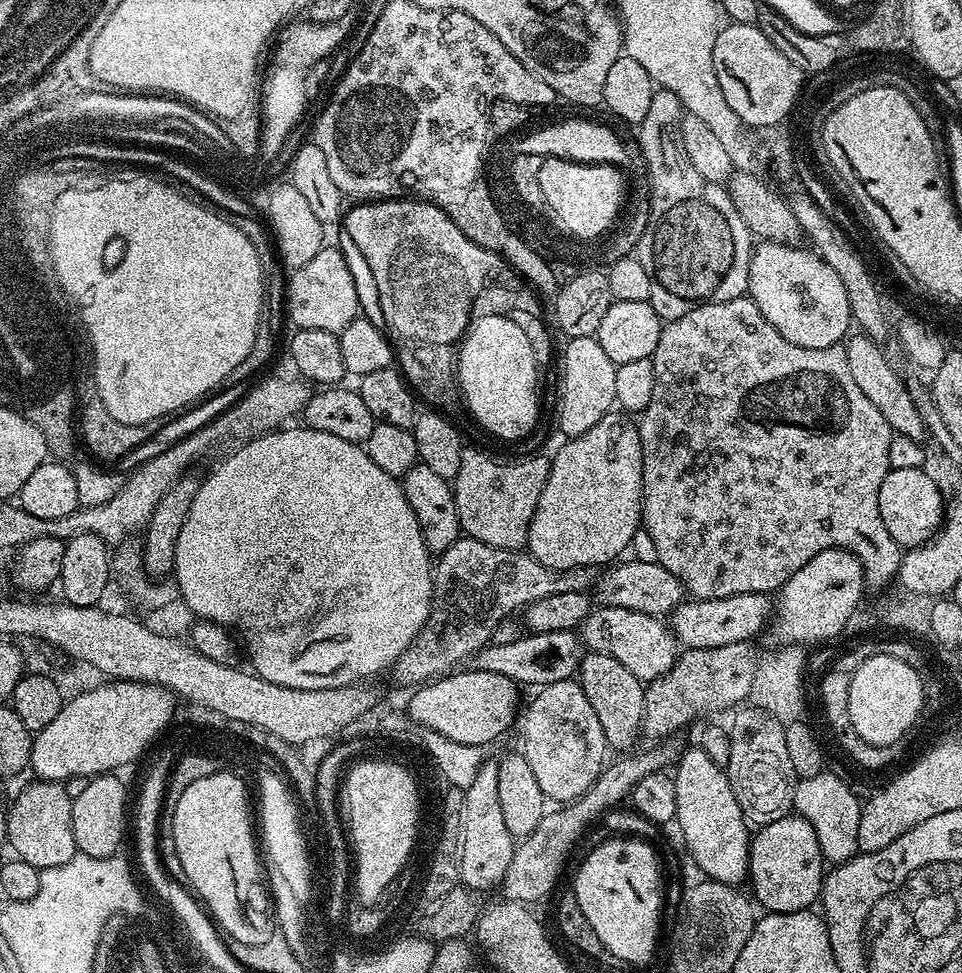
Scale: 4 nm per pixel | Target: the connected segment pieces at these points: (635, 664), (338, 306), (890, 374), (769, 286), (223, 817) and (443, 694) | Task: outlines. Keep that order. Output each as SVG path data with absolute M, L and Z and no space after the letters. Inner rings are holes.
M618 606L597 607L584 619L582 643L587 651L605 652L610 658L618 658L618 662L642 682L656 680L667 668L674 667L678 659L676 638L661 617Z
M325 246L306 262L306 266L295 269L286 280L286 316L293 320L296 328L330 330L339 333L350 322L361 315L360 292L356 289L356 276L348 260L336 248Z
M863 334L849 335L843 347L846 350L846 362L850 366L850 375L858 385L858 390L862 390L862 394L870 398L870 403L882 413L882 418L886 418L893 433L923 441L926 436L924 419L918 414L918 406L909 394L905 381L903 379L900 381L899 374L892 369L891 362L884 357L884 352L880 349L883 347Z
M757 243L750 262L747 295L786 342L807 348L829 348L849 335L848 324L850 328L853 323L852 307L842 278L838 278L835 270L815 251L802 247Z
M235 771L215 772L206 778L198 778L198 782L190 782L190 786L182 790L182 798L178 798L178 806L174 806L172 819L174 846L179 871L182 876L184 872L183 879L202 901L208 915L220 915L221 926L245 942L263 942L274 929L274 903L266 883L261 853L256 853L258 840L256 836L252 837L254 816L248 813L248 792L244 789L243 778L236 775Z
M456 670L417 687L410 699L407 715L412 724L421 724L421 729L437 732L454 742L488 746L491 740L498 739L512 722L514 724L517 721L516 690L518 690L518 684L501 673Z

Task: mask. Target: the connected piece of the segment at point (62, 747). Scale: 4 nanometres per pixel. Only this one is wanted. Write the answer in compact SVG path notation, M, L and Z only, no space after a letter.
M112 680L111 682L101 682L96 688L71 697L71 699L64 703L62 710L58 714L58 718L54 718L54 722L50 722L50 726L46 726L46 730L42 730L33 735L31 771L36 771L37 773L35 775L41 780L55 780L57 782L63 782L70 779L72 776L86 776L91 778L101 774L115 773L117 770L120 770L116 768L124 768L127 764L134 763L144 751L145 754L153 747L153 743L150 740L152 733L157 733L157 728L160 728L161 724L164 724L165 720L168 719L168 714L171 712L171 709L172 701L169 699L169 695L165 695L165 692L156 691L156 688L146 689L143 683L137 680Z

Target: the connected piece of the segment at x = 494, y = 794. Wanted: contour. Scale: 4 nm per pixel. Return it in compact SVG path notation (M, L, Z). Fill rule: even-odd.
M484 762L480 765L477 778L468 787L468 812L465 817L465 854L464 854L464 876L465 883L463 887L472 889L477 894L483 894L491 890L499 889L501 882L506 874L506 866L510 866L510 858L514 847L514 837L510 830L506 830L506 821L502 818L502 806L498 803L498 763Z

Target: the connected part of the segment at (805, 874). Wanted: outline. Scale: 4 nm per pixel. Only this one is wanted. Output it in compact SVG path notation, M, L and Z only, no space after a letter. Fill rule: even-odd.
M789 814L778 818L778 822L770 822L755 829L748 846L747 883L752 884L751 895L761 909L764 907L765 913L802 912L811 909L812 903L821 899L825 875L826 861L819 848L818 838L815 837L814 826L803 816Z

